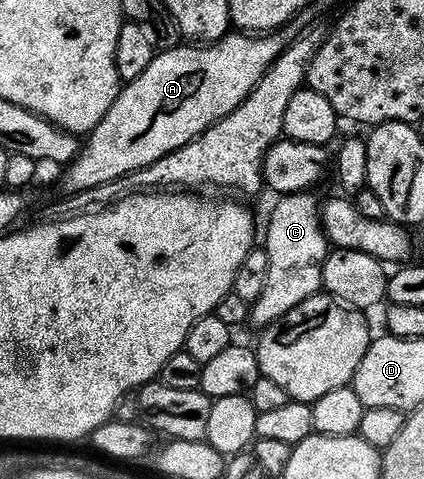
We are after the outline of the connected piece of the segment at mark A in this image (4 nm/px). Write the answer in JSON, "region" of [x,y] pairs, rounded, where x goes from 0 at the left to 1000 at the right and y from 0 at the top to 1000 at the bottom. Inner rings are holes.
{"region":[[[540,67],[512,88],[406,96],[380,113],[377,106],[361,111],[354,134],[344,136],[335,154],[285,177],[250,242],[241,242],[236,257],[196,290],[179,328],[149,349],[151,365],[142,372],[151,386],[149,403],[182,405],[203,392],[264,380],[290,363],[314,363],[318,355],[344,351],[344,342],[363,342],[363,334],[429,309],[429,301],[465,288],[486,267],[524,251],[524,242],[542,242],[542,234],[580,209],[599,175],[618,167],[642,127],[682,86],[682,73],[670,73],[670,67]]]}

